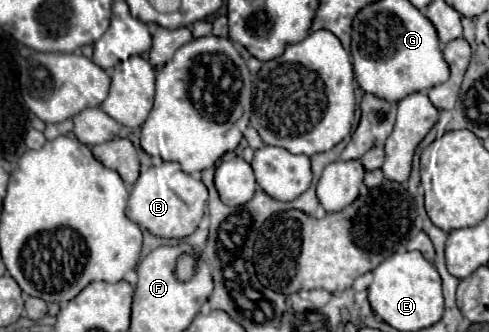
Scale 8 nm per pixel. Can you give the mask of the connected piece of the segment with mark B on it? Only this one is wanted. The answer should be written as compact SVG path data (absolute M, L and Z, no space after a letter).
M162 163L140 173L138 181L132 187L126 213L130 221L136 221L136 225L140 225L156 237L184 239L196 231L198 223L204 217L206 203L208 189L202 181L184 173L176 163Z

